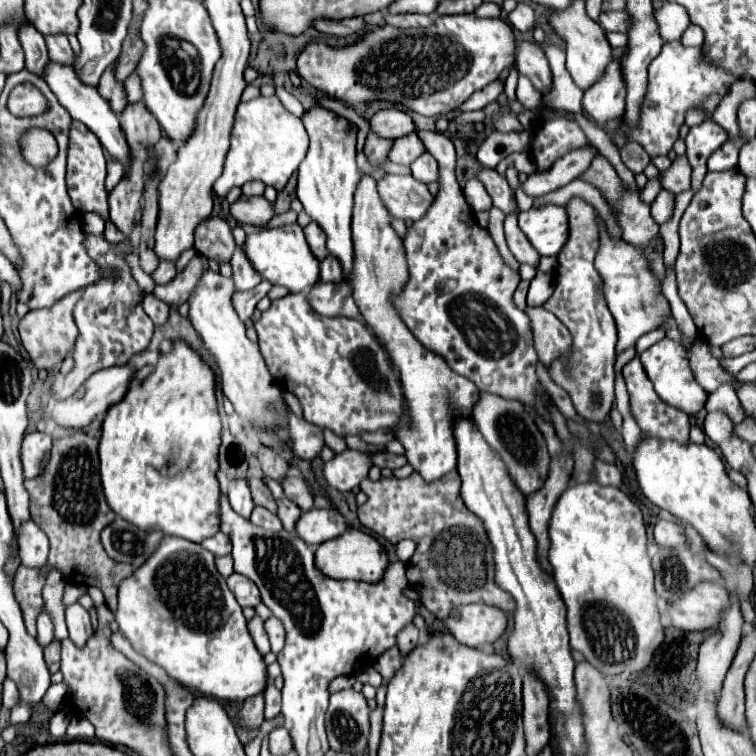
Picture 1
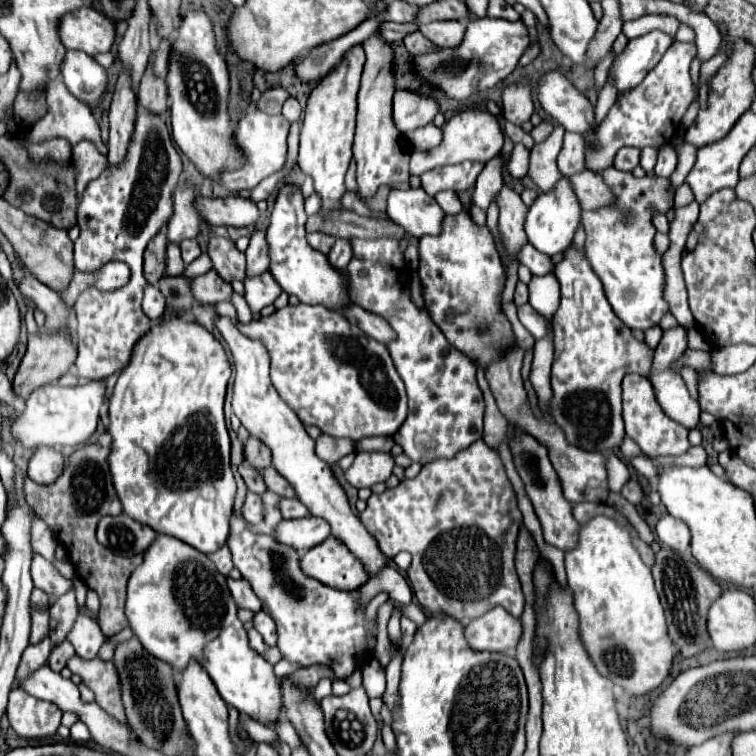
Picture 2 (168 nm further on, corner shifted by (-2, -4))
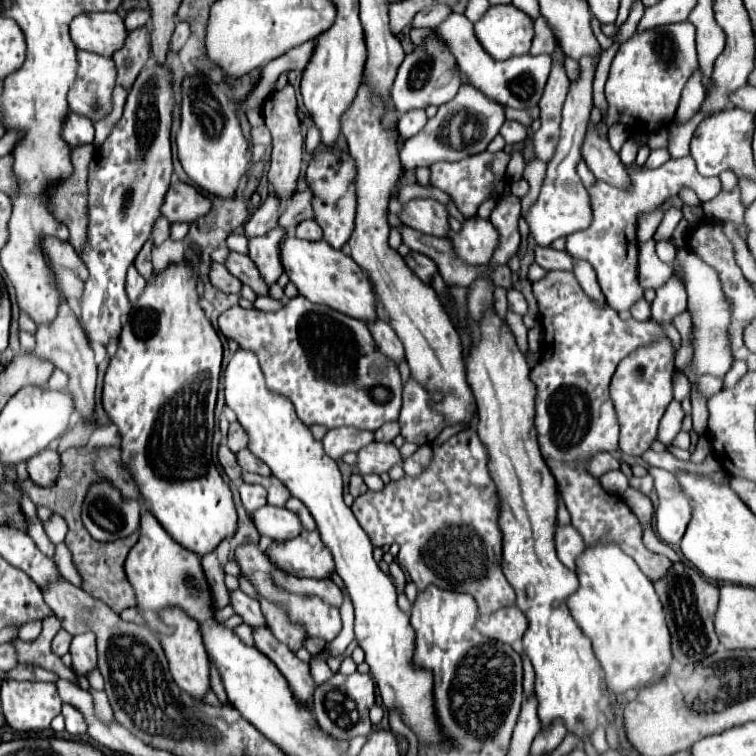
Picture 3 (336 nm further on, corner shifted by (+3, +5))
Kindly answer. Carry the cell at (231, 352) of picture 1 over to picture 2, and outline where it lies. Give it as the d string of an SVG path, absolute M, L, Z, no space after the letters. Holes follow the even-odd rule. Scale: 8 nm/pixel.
M218 317L216 325L224 341L228 343L234 361L234 393L232 393L234 415L248 429L250 435L258 437L272 451L272 467L294 487L296 497L306 505L310 515L320 517L330 525L332 537L340 539L348 547L348 551L362 563L362 567L366 567L368 577L378 575L388 565L388 557L380 551L376 539L370 537L366 527L352 513L348 505L348 497L340 487L338 479L334 477L330 465L326 465L316 455L314 451L316 441L306 433L298 415L294 415L294 411L282 401L274 385L270 383L268 351L258 341L244 337L238 331L238 327L230 323L228 317Z

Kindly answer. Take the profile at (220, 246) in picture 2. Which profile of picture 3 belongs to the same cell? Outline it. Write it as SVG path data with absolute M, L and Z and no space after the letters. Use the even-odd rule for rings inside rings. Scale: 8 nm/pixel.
M229 252L227 260L225 260L225 268L239 278L243 284L249 284L257 294L265 294L267 296L267 288L259 276L257 266L251 262L251 258L247 254L239 254L239 252Z

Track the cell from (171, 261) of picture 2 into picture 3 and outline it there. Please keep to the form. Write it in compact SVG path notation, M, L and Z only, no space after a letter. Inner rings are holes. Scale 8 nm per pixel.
M165 216L157 218L157 222L153 226L153 242L155 242L155 246L161 246L169 238L169 226L171 226L171 222Z

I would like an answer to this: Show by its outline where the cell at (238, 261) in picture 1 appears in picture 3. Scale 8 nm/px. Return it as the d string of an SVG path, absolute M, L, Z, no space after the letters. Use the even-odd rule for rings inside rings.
M269 194L269 198L257 208L257 212L245 222L245 238L257 238L267 234L277 226L277 220L281 216L281 204L275 194Z

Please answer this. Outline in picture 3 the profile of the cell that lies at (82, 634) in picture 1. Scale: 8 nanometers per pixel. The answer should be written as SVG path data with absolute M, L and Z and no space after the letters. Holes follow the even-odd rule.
M83 632L73 636L69 654L73 658L73 670L77 674L87 676L89 670L97 666L97 650L95 650L95 634L93 632Z

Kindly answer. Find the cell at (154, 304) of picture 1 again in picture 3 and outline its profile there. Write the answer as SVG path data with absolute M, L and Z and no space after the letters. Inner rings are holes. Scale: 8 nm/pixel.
M131 266L129 272L127 272L127 296L129 296L129 300L131 300L133 304L137 302L137 298L139 298L141 292L145 290L145 286L147 286L145 278L141 278L141 274L137 274L135 266Z

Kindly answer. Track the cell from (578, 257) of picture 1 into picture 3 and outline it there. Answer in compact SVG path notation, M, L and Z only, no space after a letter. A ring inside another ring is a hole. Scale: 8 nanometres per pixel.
M547 272L541 282L533 284L533 294L539 302L545 330L541 362L531 368L531 380L537 386L535 428L541 454L557 480L557 490L571 514L571 524L579 530L585 544L617 542L651 580L657 580L671 568L669 558L645 548L641 540L643 528L637 516L625 500L605 492L583 470L583 464L597 452L619 450L619 422L609 398L609 382L617 364L637 348L659 342L667 334L653 320L621 320L609 304L597 304L589 298L573 272Z

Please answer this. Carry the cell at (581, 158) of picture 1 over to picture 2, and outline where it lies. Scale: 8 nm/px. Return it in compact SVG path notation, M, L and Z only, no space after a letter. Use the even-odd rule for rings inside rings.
M674 41L668 51L662 55L660 63L644 77L640 85L630 91L618 95L616 103L610 107L606 119L598 125L596 133L596 151L586 153L586 163L592 171L602 171L614 163L614 155L620 147L662 147L670 143L682 115L694 101L694 83L690 77L690 64L697 54L694 43L680 43Z

